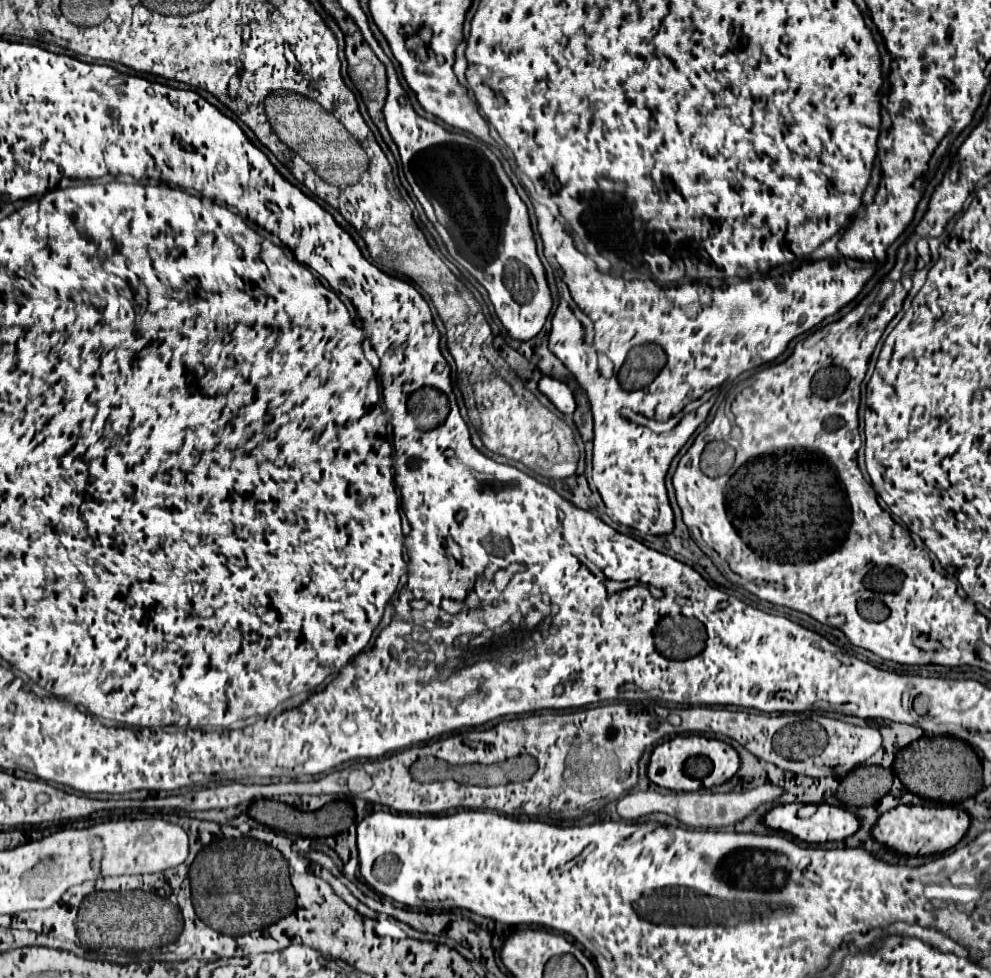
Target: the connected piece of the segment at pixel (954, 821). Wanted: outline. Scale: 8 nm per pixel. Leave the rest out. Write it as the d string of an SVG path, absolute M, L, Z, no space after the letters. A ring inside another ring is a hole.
M910 804L910 806L896 806L882 814L878 818L878 824L874 826L872 834L878 842L894 848L900 854L910 856L928 856L944 852L952 846L956 846L966 830L970 826L970 818L966 810L958 806L922 806L922 804Z

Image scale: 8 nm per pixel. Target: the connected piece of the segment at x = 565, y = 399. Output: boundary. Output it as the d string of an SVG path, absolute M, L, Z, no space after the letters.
M542 376L540 382L538 382L538 390L540 390L562 414L572 414L572 412L574 412L574 408L576 408L574 394L572 394L572 390L570 390L562 380L556 380L556 378L550 378L550 376Z

